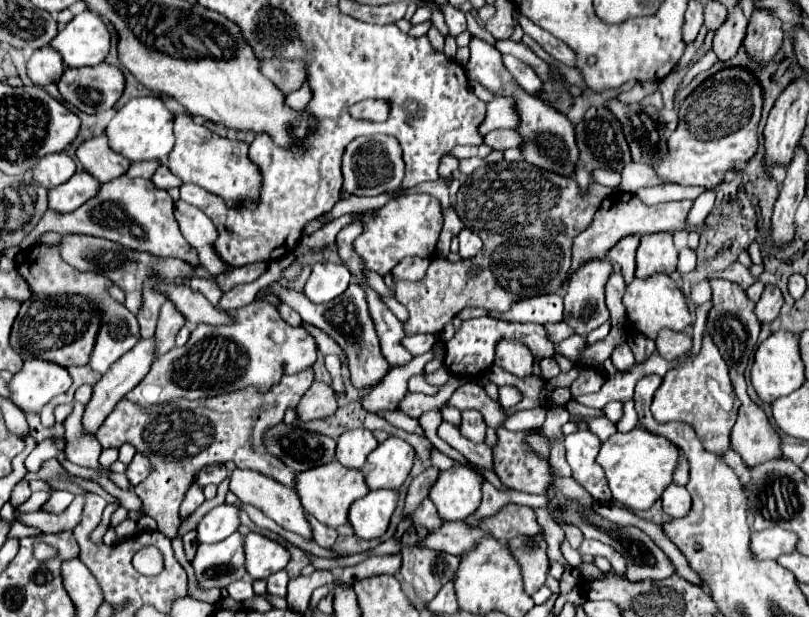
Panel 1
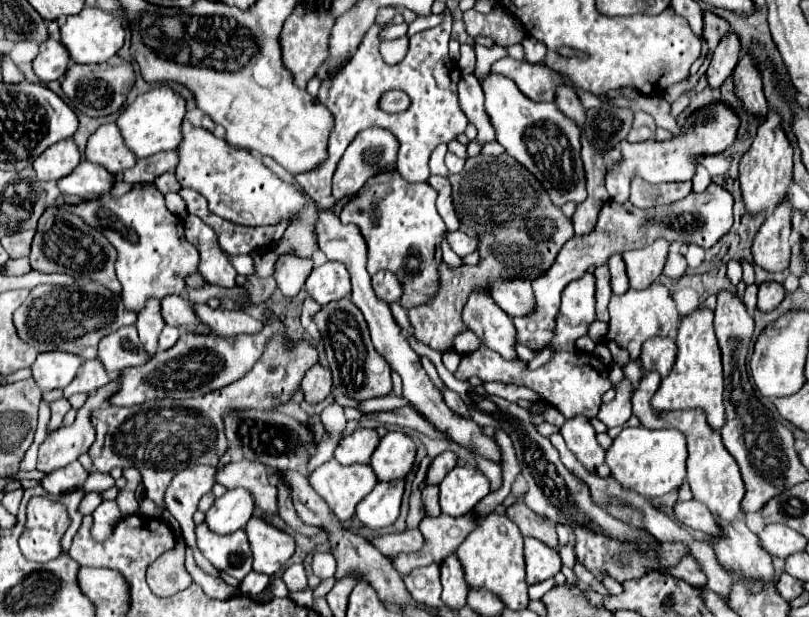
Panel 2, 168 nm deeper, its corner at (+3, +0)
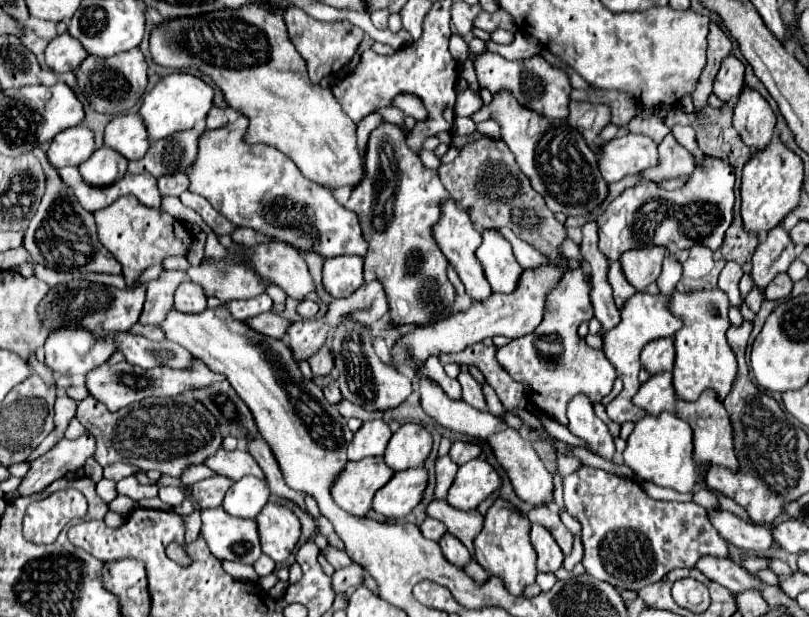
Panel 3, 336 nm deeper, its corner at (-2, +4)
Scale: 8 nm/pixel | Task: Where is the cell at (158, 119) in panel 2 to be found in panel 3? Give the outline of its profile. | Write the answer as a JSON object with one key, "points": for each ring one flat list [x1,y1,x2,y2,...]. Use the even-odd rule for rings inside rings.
{"points":[[176,71,162,77,156,83,156,87,144,95,142,105,138,109,138,115,142,117,144,127,148,131,148,139,158,141,158,139,170,137,172,133,194,127,198,121,202,121,208,115,212,107,212,95,214,95,212,89,200,77,194,77,190,73]]}

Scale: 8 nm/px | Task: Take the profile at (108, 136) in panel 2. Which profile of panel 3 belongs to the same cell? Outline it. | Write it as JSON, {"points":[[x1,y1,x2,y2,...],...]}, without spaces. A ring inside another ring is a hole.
{"points":[[124,113,116,115,104,131,104,145,126,157,128,161,142,159,150,147,148,133,140,115]]}

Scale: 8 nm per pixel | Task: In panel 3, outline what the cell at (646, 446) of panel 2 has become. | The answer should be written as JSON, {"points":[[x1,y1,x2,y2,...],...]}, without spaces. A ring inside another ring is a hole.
{"points":[[662,413,658,417,646,415,640,419,626,441,626,449,622,453,624,465,628,465,636,477,642,481,650,481,660,487,670,487,680,493,690,493,696,483,696,467,692,461,692,429,678,415]]}

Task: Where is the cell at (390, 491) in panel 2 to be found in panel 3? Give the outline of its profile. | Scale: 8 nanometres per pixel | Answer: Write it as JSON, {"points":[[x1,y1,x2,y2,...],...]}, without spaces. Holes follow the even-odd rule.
{"points":[[424,467,394,473,388,485,374,495,372,509,388,519,406,517,420,503,422,493,426,489,426,481,428,473]]}

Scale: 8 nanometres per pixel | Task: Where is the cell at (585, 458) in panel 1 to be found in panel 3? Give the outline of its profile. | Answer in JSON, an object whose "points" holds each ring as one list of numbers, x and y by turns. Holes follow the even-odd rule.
{"points":[[576,395,568,403,568,429,580,437,588,449,608,461,614,459,614,441,608,427,594,415,592,403,586,395]]}

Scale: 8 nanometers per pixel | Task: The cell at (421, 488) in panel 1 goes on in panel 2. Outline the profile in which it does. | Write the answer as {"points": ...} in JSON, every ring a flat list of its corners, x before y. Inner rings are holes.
{"points":[[445,451,441,455,437,455,427,471,427,483,441,483,443,477,457,465,457,455,451,451]]}

